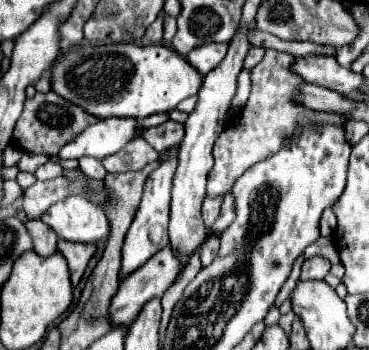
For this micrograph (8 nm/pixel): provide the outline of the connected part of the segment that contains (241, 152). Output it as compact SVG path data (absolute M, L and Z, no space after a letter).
M267 50L265 58L251 70L251 84L253 84L251 96L245 108L241 110L241 114L237 114L227 124L227 128L221 132L213 148L215 166L211 168L209 178L207 178L207 196L209 198L225 196L227 192L231 192L231 186L249 166L271 158L271 154L277 154L281 146L291 142L299 126L335 124L343 128L347 124L347 120L339 114L315 112L315 110L303 108L303 104L295 100L297 90L305 82L295 76L295 72L291 70L293 64L295 64L295 56L287 52L279 52L279 50Z

